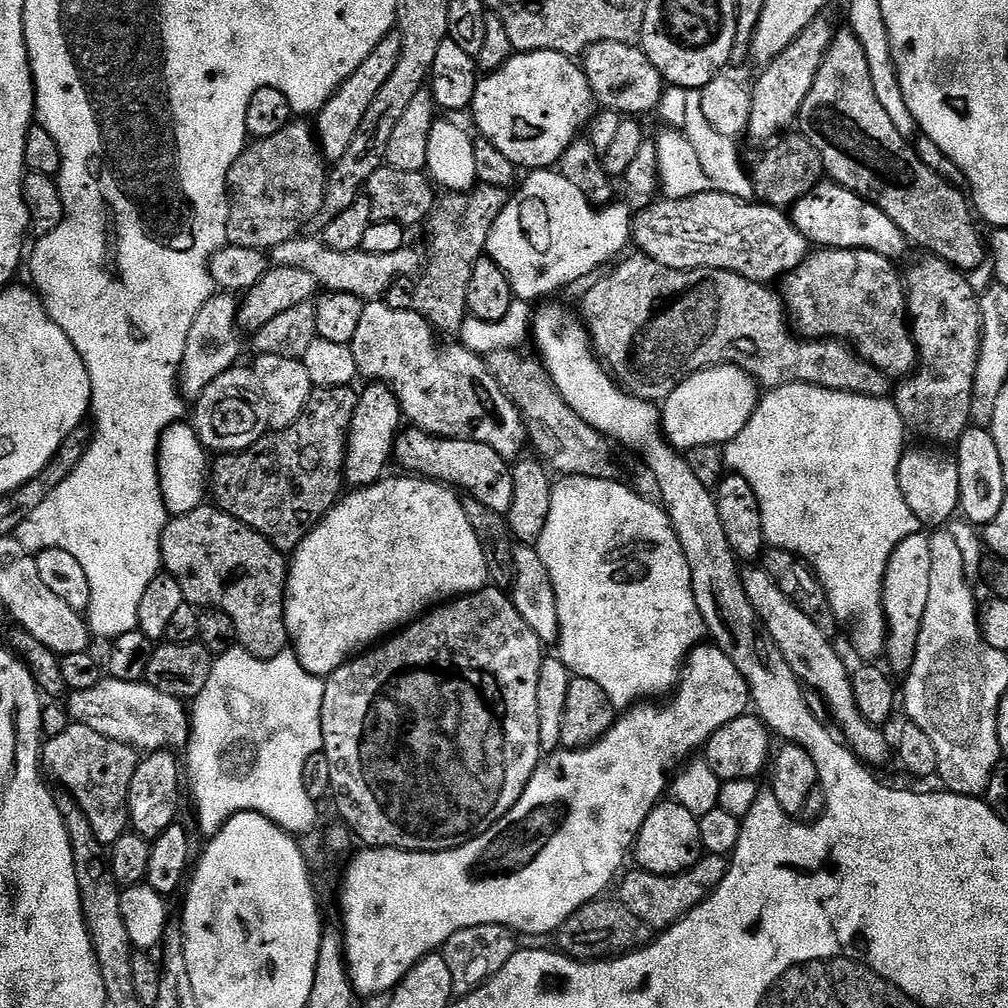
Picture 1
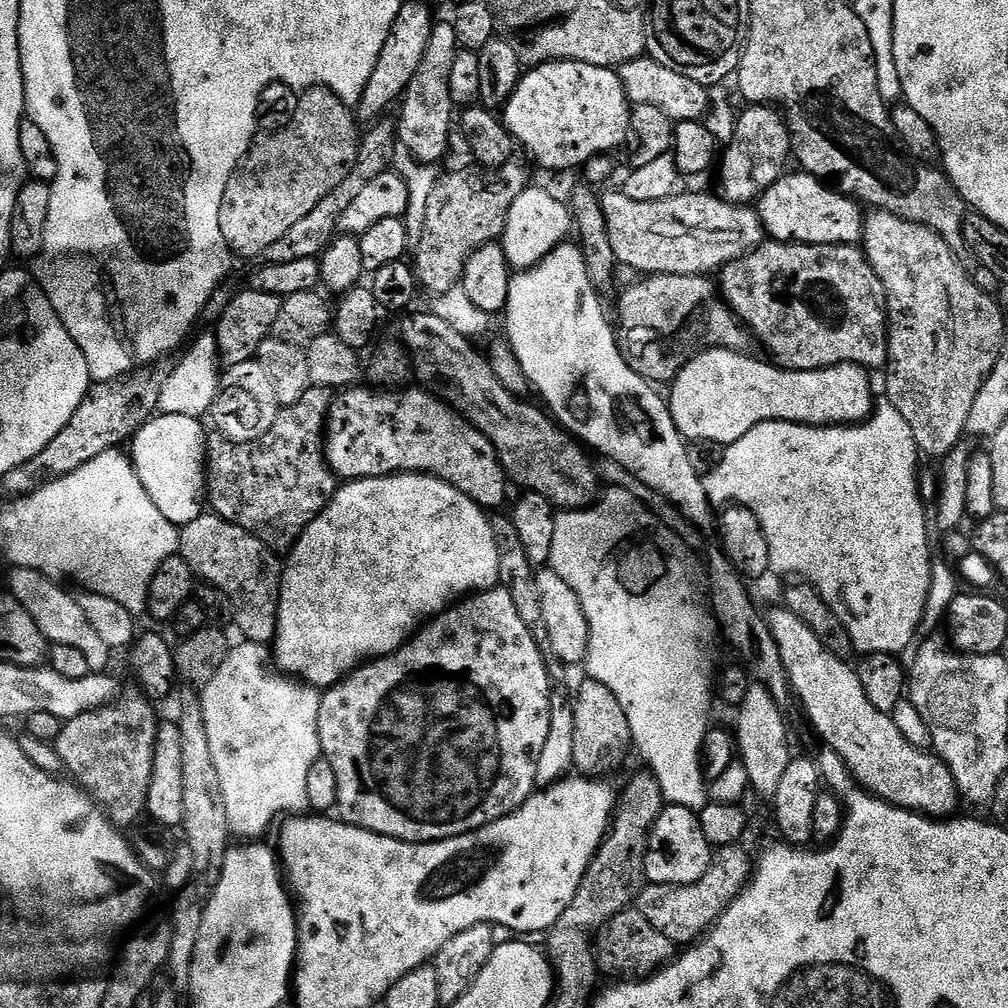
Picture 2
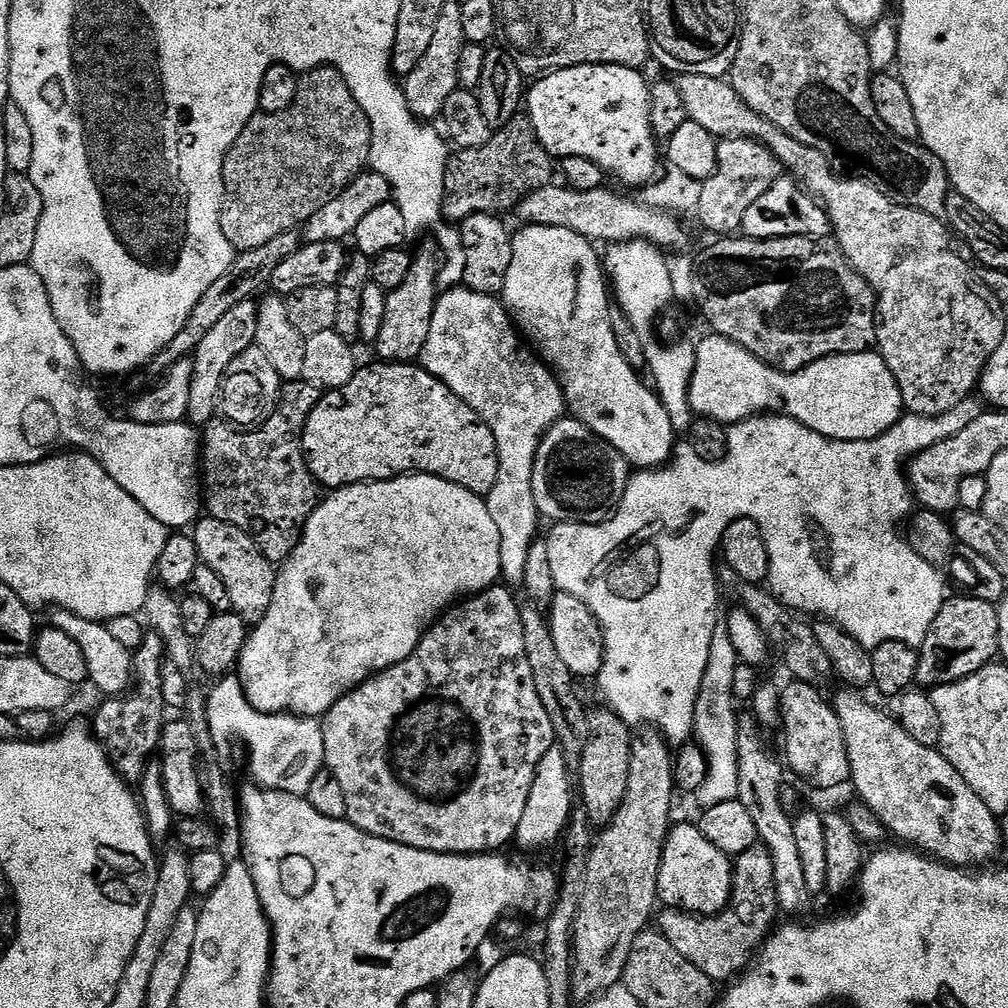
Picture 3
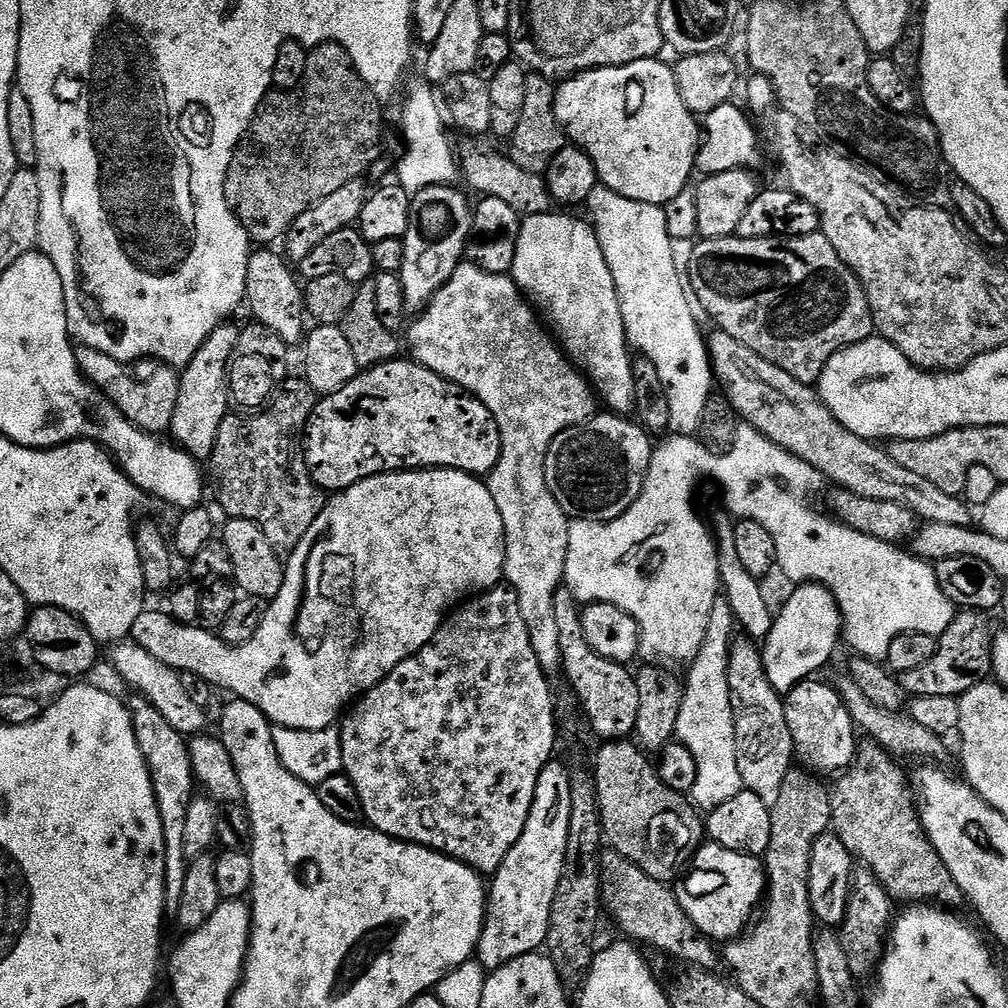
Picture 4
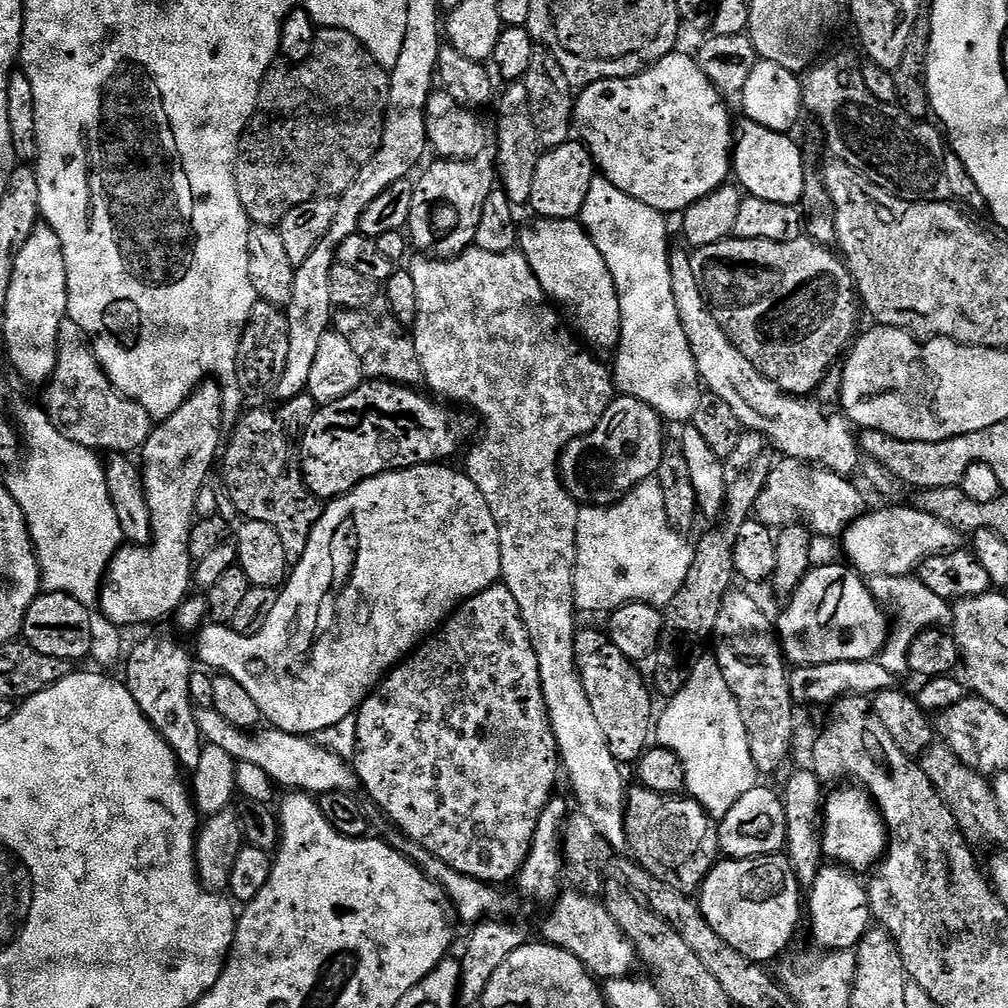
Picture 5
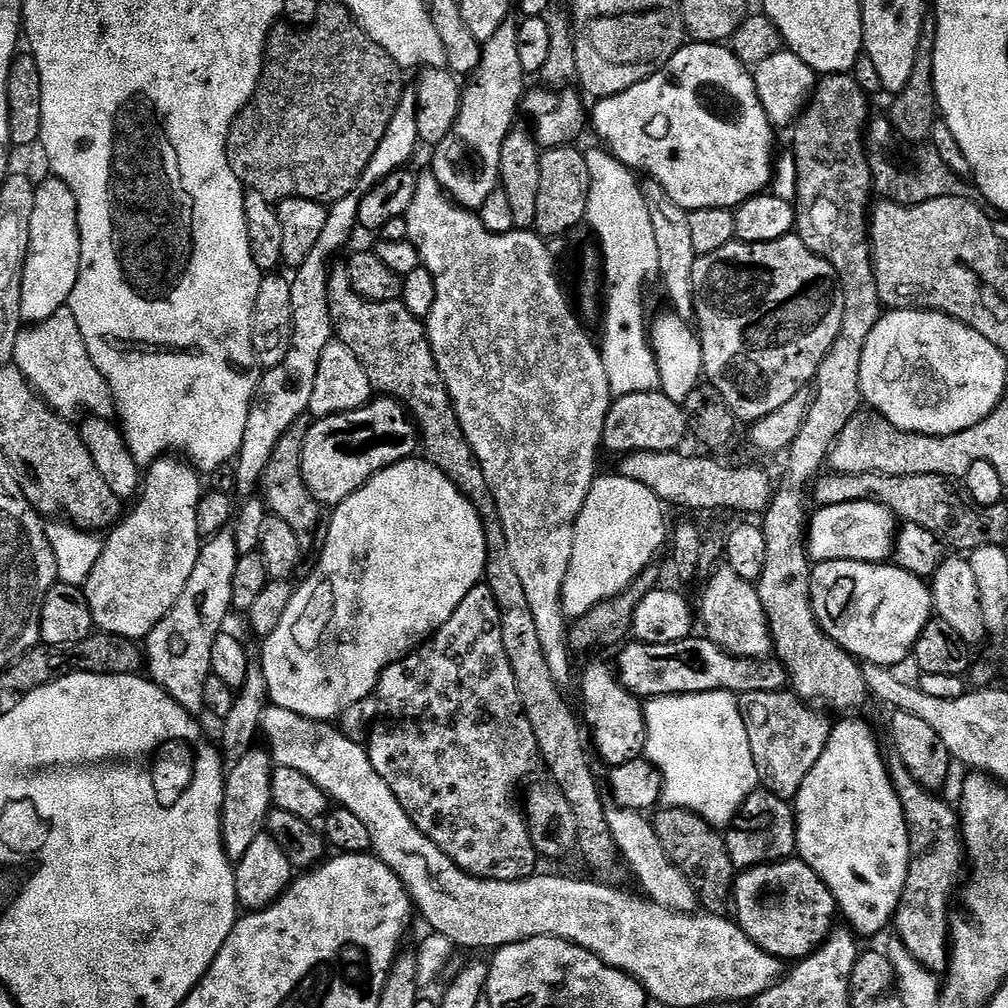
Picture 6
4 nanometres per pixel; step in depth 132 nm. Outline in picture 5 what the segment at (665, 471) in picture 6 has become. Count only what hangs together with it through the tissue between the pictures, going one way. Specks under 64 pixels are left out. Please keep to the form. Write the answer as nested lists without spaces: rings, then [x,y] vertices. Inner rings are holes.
[[[781,457],[773,464],[767,476],[767,485],[756,499],[754,518],[771,528],[805,521],[815,535],[839,537],[868,508],[863,494],[852,483],[849,477],[837,472],[800,459]]]

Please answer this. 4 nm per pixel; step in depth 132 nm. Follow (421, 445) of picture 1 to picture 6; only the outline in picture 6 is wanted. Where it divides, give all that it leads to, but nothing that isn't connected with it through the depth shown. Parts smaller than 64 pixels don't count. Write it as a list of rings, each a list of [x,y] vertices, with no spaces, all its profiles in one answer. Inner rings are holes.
[[[376,398],[353,412],[321,416],[302,446],[302,478],[308,487],[307,495],[321,506],[341,504],[367,484],[370,477],[391,464],[415,457],[417,452],[418,429],[397,400]]]

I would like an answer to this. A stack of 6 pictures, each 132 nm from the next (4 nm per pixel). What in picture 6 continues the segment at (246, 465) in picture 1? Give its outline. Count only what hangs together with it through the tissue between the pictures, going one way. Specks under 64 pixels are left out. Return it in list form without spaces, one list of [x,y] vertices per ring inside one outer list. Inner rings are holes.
[[[305,414],[298,418],[298,422],[294,422],[294,426],[290,426],[290,430],[286,430],[286,434],[282,434],[282,442],[278,442],[278,446],[274,450],[274,454],[270,458],[270,466],[266,466],[264,478],[262,481],[262,499],[268,505],[269,513],[273,516],[280,516],[282,522],[290,525],[298,534],[298,546],[301,553],[308,554],[312,547],[315,549],[318,544],[318,536],[316,540],[316,531],[321,531],[322,520],[320,524],[320,512],[322,506],[317,500],[304,498],[300,508],[292,508],[288,512],[288,508],[284,505],[284,499],[292,500],[295,496],[304,496],[308,491],[306,482],[302,478],[302,446],[306,442],[306,434],[312,429],[314,420],[311,415]]]

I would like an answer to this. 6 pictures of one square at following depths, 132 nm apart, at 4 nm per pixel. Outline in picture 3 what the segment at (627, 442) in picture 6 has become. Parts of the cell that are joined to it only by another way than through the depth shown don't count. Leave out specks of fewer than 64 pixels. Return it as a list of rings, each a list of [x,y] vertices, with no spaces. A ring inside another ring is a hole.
[[[561,418],[559,422],[549,428],[547,434],[544,435],[544,440],[540,444],[540,449],[536,455],[536,465],[534,466],[532,489],[534,490],[534,498],[536,499],[536,505],[540,510],[541,517],[548,519],[549,516],[552,522],[599,522],[609,519],[615,513],[616,509],[620,507],[620,499],[624,497],[624,491],[628,488],[629,479],[630,465],[628,459],[614,445],[603,440],[597,432],[589,430],[579,420],[575,418]]]

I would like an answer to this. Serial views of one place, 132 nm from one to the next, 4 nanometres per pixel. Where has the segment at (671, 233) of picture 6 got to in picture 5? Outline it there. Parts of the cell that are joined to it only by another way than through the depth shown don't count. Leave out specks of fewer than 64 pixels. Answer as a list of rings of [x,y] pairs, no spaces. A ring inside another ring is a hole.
[[[673,251],[668,261],[674,306],[678,306],[678,318],[682,322],[682,330],[686,330],[686,342],[690,342],[703,387],[722,398],[745,429],[761,432],[781,457],[800,459],[807,464],[837,472],[838,475],[855,477],[855,472],[860,468],[862,453],[857,433],[848,417],[839,411],[827,412],[819,408],[824,406],[815,399],[789,396],[774,381],[761,374],[738,351],[726,330],[722,330],[708,309],[702,286],[698,286],[698,278],[694,278],[691,255],[687,251]]]

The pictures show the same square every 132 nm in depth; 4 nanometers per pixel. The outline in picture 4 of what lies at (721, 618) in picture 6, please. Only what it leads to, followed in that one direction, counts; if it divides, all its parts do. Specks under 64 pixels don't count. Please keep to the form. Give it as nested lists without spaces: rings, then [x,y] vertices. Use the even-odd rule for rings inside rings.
[[[736,638],[732,641],[728,659],[728,693],[736,727],[738,774],[747,791],[758,794],[762,802],[771,806],[778,802],[782,782],[794,766],[794,753],[790,727],[786,724],[784,701],[770,684],[763,669],[761,649],[757,641],[751,638]]]

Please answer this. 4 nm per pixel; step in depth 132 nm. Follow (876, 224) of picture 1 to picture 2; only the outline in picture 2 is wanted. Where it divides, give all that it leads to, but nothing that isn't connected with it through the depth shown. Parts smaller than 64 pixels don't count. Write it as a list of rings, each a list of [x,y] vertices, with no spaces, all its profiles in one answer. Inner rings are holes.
[[[796,170],[796,173],[791,176],[791,174],[785,174],[781,177],[780,180],[774,182],[769,189],[764,192],[764,195],[761,196],[758,200],[758,211],[760,214],[760,221],[764,224],[764,231],[773,241],[782,243],[782,244],[847,244],[849,246],[856,246],[861,243],[863,234],[864,234],[864,222],[865,217],[860,216],[861,205],[857,203],[855,199],[849,198],[845,193],[839,190],[833,190],[827,188],[825,181],[823,179],[817,178],[803,170]]]

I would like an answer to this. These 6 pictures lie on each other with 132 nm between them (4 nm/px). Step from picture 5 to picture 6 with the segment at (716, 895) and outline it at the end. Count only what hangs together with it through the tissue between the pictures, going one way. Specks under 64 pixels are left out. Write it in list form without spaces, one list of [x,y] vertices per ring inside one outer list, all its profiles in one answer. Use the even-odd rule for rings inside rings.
[[[799,858],[778,860],[774,864],[759,864],[756,868],[743,869],[737,875],[732,889],[731,903],[734,905],[734,919],[766,954],[777,956],[782,962],[803,960],[816,951],[834,931],[832,923],[838,920],[838,905],[832,891],[818,878],[811,866]]]

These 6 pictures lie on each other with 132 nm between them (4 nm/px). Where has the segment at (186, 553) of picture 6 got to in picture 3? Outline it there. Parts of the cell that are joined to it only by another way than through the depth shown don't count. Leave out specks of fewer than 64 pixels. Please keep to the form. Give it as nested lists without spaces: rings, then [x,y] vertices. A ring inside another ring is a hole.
[[[255,299],[246,302],[238,302],[234,310],[229,310],[224,317],[214,325],[214,330],[202,338],[194,353],[196,369],[192,375],[192,386],[190,388],[190,410],[188,420],[196,426],[206,426],[217,415],[222,404],[222,389],[224,377],[228,374],[228,367],[232,359],[241,356],[248,348],[256,344],[258,334],[258,316],[260,305]]]

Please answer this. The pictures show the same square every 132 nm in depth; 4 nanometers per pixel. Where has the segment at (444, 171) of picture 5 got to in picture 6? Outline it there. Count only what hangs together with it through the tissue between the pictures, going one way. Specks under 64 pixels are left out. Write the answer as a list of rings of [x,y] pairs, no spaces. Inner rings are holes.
[[[507,20],[483,43],[479,66],[467,77],[460,93],[458,118],[450,134],[446,134],[433,151],[436,153],[432,156],[431,175],[462,208],[479,210],[482,202],[486,202],[502,184],[502,165],[505,163],[502,146],[517,123],[516,112],[518,116],[526,95],[526,74],[517,50],[518,28],[515,21]]]

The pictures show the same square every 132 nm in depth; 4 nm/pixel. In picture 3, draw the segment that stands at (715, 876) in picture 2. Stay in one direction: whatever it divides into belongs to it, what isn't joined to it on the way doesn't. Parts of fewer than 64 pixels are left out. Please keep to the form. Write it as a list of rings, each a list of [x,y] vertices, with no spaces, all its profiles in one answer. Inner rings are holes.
[[[757,846],[735,857],[732,873],[732,899],[723,912],[697,914],[669,907],[661,911],[658,930],[698,970],[717,982],[739,977],[755,961],[764,941],[772,935],[772,919],[778,913],[775,866],[767,848]]]

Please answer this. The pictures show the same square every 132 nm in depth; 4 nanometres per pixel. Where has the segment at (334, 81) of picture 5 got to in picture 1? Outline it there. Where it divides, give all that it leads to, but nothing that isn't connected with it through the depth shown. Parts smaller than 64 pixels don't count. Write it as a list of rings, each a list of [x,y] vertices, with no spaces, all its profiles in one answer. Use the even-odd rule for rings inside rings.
[[[293,122],[288,124],[282,130],[278,130],[278,134],[270,134],[270,138],[252,140],[251,143],[245,147],[243,154],[236,159],[234,166],[230,166],[230,170],[228,171],[228,244],[237,244],[243,248],[269,250],[278,246],[280,243],[299,237],[302,232],[300,227],[302,227],[307,220],[309,220],[309,222],[315,221],[316,215],[320,213],[320,207],[324,204],[325,183],[326,161],[320,151],[320,145],[317,141],[315,131],[311,123],[299,124],[299,122]]]

